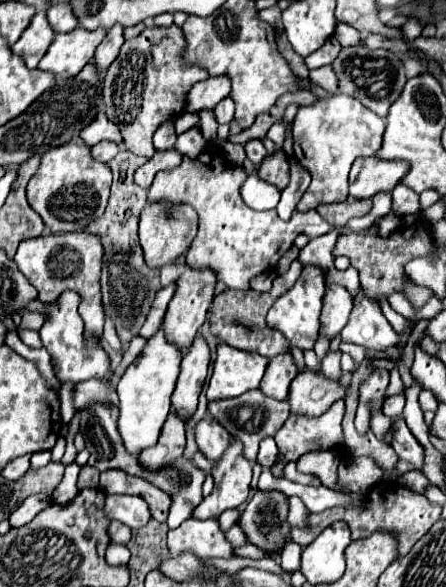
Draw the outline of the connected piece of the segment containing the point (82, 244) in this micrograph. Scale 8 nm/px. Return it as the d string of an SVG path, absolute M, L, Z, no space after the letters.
M68 232L68 234L44 234L36 240L22 240L16 252L18 268L28 276L30 284L38 290L42 302L54 302L60 292L76 290L82 296L80 316L86 324L86 336L102 336L104 326L104 306L100 292L100 274L104 248L98 234L90 232Z

